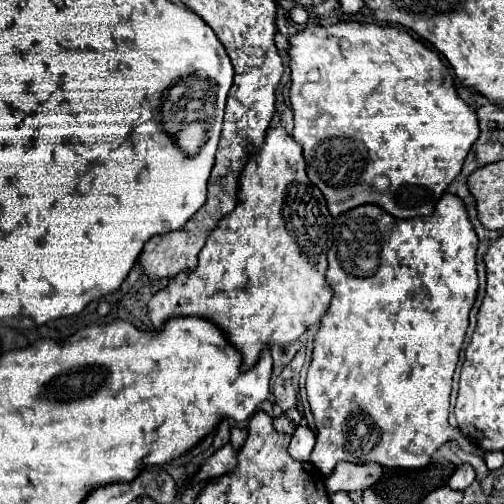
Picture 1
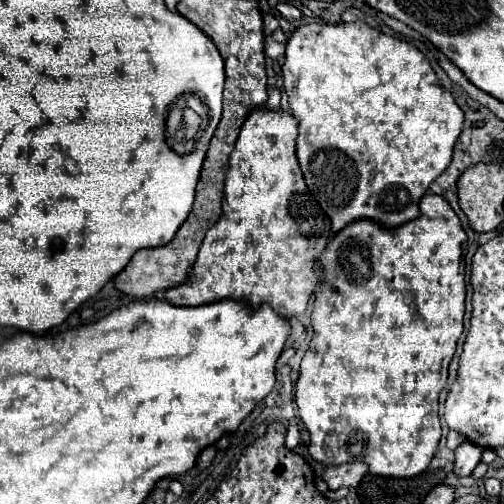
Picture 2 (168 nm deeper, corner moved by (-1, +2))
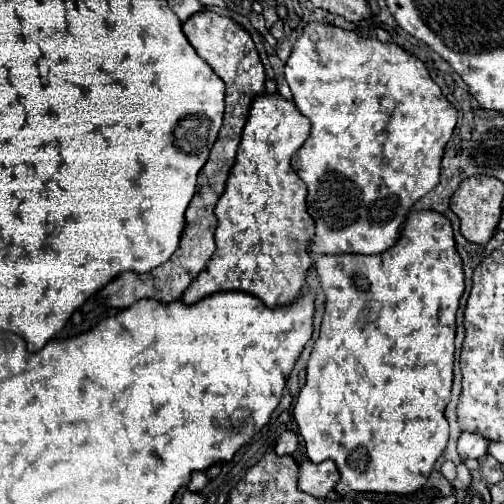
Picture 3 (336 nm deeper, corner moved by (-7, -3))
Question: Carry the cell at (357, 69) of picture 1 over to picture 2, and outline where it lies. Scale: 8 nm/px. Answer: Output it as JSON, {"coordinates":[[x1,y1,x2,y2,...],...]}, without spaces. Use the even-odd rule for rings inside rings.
{"coordinates":[[363,21,355,23,341,23,341,25,321,25,321,23,311,23,303,25,293,31,293,35,287,41,287,51,285,51,285,65,283,65,283,81,285,81,285,93,289,95,289,107,293,111,293,117,299,121,299,137,297,137,297,159,301,163,301,171,305,175,307,187,321,205,321,209,329,215,331,219,331,231,337,233,341,227,349,225,353,219,375,219,383,223,385,227,397,227,405,221,417,219,419,215,419,201,421,197,429,191,431,183,451,165,453,161,453,149,457,143,457,137,463,131,463,111,455,103,453,95,441,87,429,59,411,43,395,39,391,35,379,33,371,29]]}

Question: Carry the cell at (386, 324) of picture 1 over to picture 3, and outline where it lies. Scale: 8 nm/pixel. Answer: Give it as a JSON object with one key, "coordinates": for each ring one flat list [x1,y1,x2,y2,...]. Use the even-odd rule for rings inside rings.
{"coordinates":[[409,212,401,236,395,246,375,256,361,254,325,254,317,258,317,274,321,278,321,286,325,292,325,314,321,324,319,340,315,342,309,364,307,364,307,382,301,388,297,402,293,406,293,418,299,426,299,432,305,440,307,456,311,462,323,462,331,458,341,474,337,490,347,486,353,492,377,492,377,494,413,494,417,492,429,478,437,458,443,454,449,438,449,424,445,420,445,406,451,398,451,380,453,380,453,340,455,340,455,314,459,306,459,298,463,294,463,268,461,256,455,250,453,228,451,222,437,212]]}

